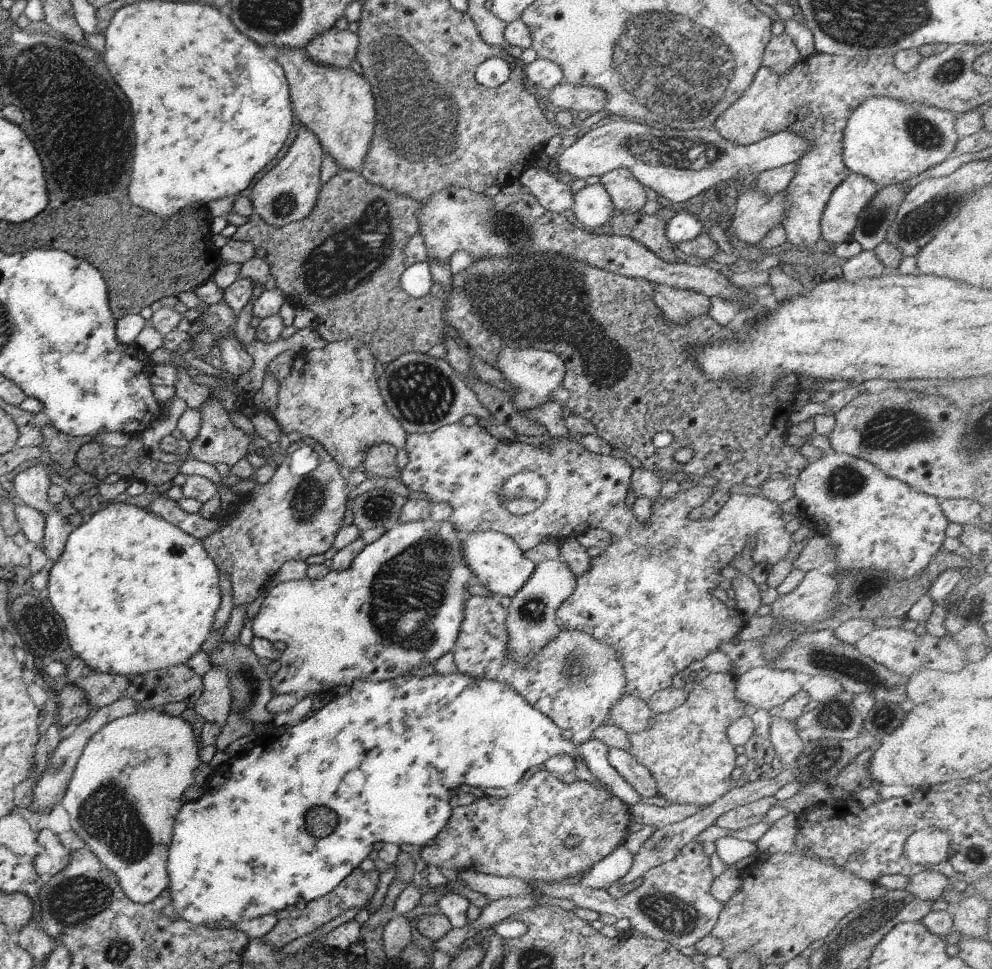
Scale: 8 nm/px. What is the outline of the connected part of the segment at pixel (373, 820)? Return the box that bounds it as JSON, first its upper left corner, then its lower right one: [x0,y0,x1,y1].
[167,672,642,926]

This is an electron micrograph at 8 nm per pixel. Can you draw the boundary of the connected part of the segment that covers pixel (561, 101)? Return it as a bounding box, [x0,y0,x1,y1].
[547,82,608,115]

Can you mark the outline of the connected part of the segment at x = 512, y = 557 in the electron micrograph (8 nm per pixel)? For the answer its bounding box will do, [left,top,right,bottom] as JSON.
[461,531,536,599]

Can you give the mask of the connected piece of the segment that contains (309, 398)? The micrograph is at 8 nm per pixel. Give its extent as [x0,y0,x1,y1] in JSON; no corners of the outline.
[275,338,408,474]

